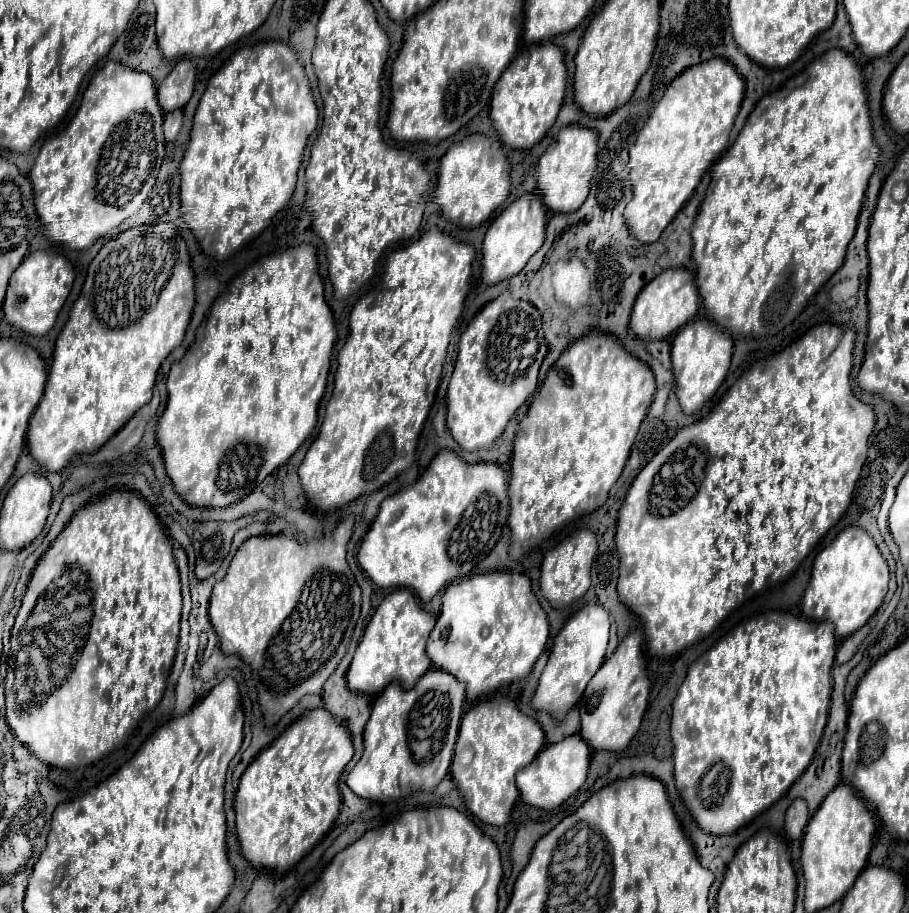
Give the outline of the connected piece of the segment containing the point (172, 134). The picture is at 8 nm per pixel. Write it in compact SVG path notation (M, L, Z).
M173 110L169 114L165 114L165 122L163 122L163 132L165 132L165 140L173 142L181 130L181 122L183 122L183 112L181 110Z

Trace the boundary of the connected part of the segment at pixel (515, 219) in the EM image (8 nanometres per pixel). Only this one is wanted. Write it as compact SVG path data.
M539 194L519 196L513 204L509 204L489 226L483 240L483 270L481 278L487 286L507 280L523 270L527 260L543 246L545 228L547 228L547 206L541 202Z

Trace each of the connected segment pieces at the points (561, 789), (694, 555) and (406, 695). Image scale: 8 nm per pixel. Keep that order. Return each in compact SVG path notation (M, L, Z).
M573 734L557 744L545 746L529 766L517 772L517 788L521 792L521 800L541 810L557 808L585 784L589 762L591 762L591 748L579 734Z
M819 324L811 328L803 338L793 342L789 348L779 352L773 358L761 360L753 364L749 370L745 370L737 382L727 390L727 394L719 400L719 404L709 412L707 418L681 428L675 438L657 452L651 462L637 474L633 480L627 498L619 510L617 516L617 534L615 544L619 552L619 584L617 592L623 604L627 604L641 620L645 620L645 636L647 636L647 650L651 656L669 658L687 646L691 646L695 640L705 638L704 648L710 649L735 623L738 626L741 622L730 622L727 617L724 626L716 628L712 634L711 630L735 608L766 589L770 574L777 576L779 580L785 580L791 576L799 564L805 560L805 556L811 552L811 548L825 536L825 532L843 516L843 512L849 508L855 482L859 480L861 468L867 460L867 442L875 428L875 412L869 404L863 404L853 396L851 388L851 366L853 366L853 344L855 344L855 330L849 326L839 324Z
M431 668L425 676L419 678L419 682L411 690L405 690L399 682L391 682L373 702L373 712L365 726L363 736L365 752L359 764L347 776L347 786L359 798L377 802L389 802L393 798L405 796L411 788L433 790L445 778L451 766L453 748L463 714L463 702L465 702L465 686L457 682L457 678L453 678L449 672L443 672L439 668Z

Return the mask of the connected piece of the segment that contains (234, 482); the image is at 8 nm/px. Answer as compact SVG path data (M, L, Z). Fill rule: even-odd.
M301 244L301 246L287 248L287 250L262 257L250 266L249 270L239 274L221 296L217 296L217 300L209 308L205 320L197 328L191 348L187 350L187 354L183 356L181 362L171 366L171 372L167 376L169 400L167 400L167 408L157 424L157 442L163 452L165 470L173 482L175 492L185 502L189 502L193 506L207 506L207 508L231 506L237 500L245 498L275 468L285 464L295 454L295 450L305 442L305 438L311 434L311 430L317 424L317 406L319 406L319 400L325 392L327 372L331 366L331 352L333 352L335 340L337 340L335 320L333 320L331 308L325 302L323 282L321 282L319 264L317 264L317 252L315 252L315 246L311 246L311 244Z

